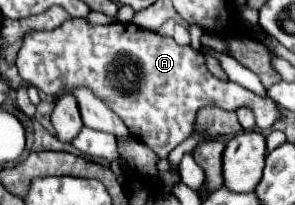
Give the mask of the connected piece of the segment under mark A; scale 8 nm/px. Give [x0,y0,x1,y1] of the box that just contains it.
[16,19,278,159]

